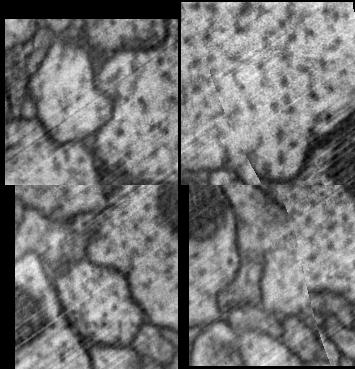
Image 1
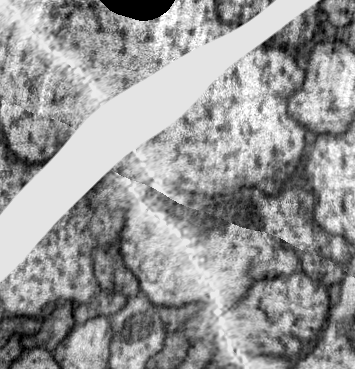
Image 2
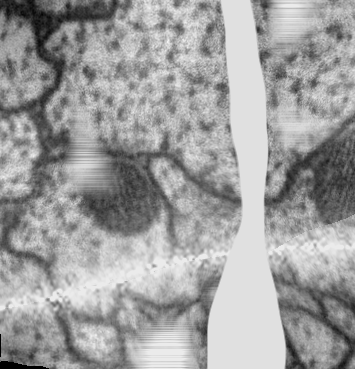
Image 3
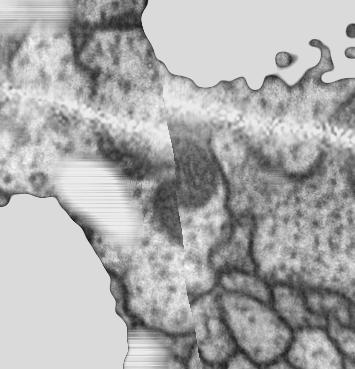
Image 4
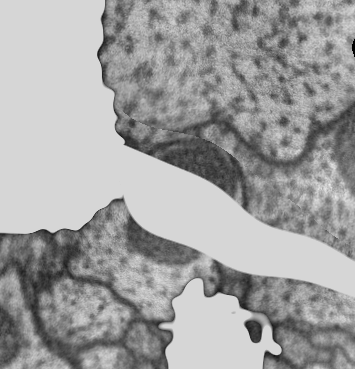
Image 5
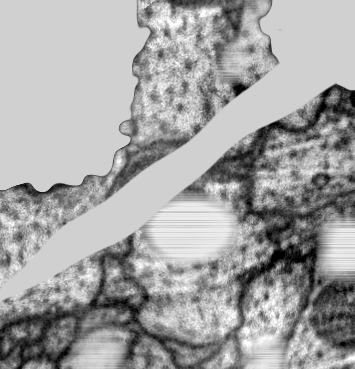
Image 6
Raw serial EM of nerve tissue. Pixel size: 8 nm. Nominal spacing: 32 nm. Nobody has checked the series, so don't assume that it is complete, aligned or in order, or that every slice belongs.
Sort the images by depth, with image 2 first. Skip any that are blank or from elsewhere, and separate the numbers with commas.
2, 5, 1, 3, 4, 6

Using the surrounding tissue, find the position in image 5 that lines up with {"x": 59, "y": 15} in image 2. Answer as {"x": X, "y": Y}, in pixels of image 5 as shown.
{"x": 289, "y": 5}

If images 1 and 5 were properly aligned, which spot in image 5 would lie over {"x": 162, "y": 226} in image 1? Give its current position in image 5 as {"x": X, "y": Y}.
{"x": 135, "y": 251}

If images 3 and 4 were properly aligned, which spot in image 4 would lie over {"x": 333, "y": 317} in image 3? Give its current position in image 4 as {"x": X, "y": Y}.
{"x": 281, "y": 306}

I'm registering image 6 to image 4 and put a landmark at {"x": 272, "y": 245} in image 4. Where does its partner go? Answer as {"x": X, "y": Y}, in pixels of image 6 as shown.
{"x": 79, "y": 283}

